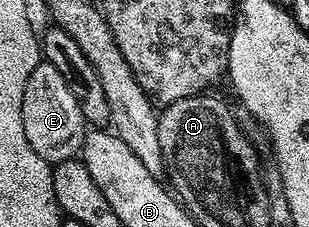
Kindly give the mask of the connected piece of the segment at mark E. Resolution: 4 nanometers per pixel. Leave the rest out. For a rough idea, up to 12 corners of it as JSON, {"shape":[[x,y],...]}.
{"shape":[[52,65],[30,71],[22,131],[49,163],[80,152],[86,122]]}

